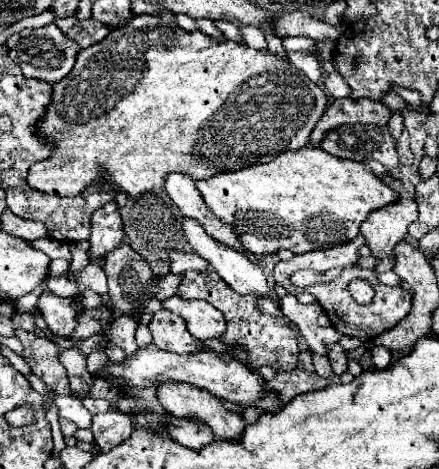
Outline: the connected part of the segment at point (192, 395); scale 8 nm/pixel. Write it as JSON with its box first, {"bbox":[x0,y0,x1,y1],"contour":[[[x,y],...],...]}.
{"bbox":[156,384,244,440],"contour":[[[160,384],[160,388],[156,392],[158,392],[160,404],[164,406],[164,410],[170,416],[194,418],[194,420],[206,422],[212,428],[214,436],[220,440],[236,440],[236,438],[240,438],[240,434],[244,430],[242,416],[236,412],[230,412],[226,408],[220,408],[222,404],[216,400],[216,396],[212,396],[210,392],[204,392],[202,388],[192,388],[190,384]]]}

